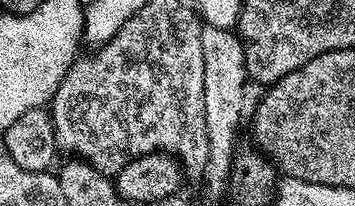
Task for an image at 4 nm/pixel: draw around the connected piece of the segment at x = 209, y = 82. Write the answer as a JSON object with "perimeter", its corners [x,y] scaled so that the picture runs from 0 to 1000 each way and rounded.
{"perimeter":[[[577,117],[563,146],[563,184],[575,272],[575,573],[586,680],[586,782],[575,796],[569,879],[597,917],[620,917],[628,898],[634,913],[654,850],[665,641],[676,626],[676,563],[687,549],[687,233],[654,141]]]}

